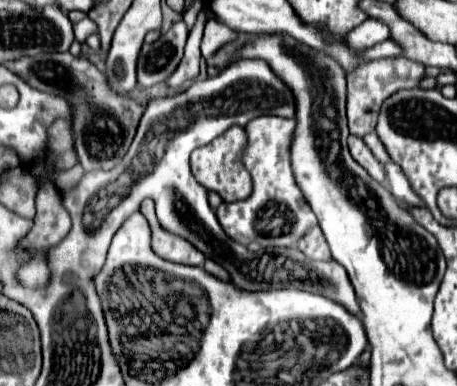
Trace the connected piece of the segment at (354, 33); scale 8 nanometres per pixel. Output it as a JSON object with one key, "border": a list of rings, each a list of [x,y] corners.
{"border":[[[369,18],[361,26],[353,28],[345,38],[347,38],[347,44],[353,46],[355,50],[365,50],[379,42],[385,42],[389,36],[391,36],[391,30],[387,24],[383,24],[381,20]]]}

